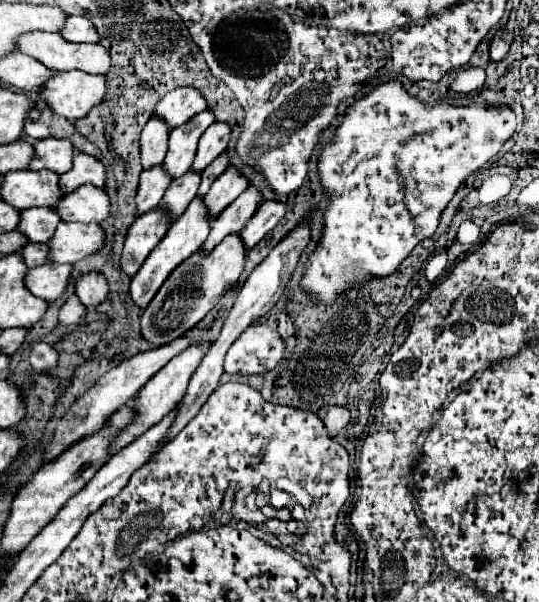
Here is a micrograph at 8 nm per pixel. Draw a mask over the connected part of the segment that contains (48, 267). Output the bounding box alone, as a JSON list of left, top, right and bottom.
[24,262,72,302]

